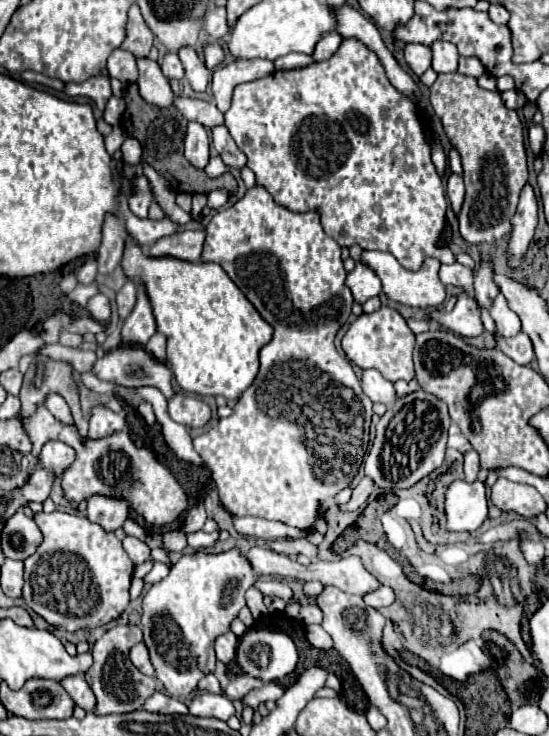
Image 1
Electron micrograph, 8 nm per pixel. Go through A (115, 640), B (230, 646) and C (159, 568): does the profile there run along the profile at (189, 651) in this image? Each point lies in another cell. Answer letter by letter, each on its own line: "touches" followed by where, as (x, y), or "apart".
A: touches (141, 630)
B: touches (214, 644)
C: touches (163, 577)

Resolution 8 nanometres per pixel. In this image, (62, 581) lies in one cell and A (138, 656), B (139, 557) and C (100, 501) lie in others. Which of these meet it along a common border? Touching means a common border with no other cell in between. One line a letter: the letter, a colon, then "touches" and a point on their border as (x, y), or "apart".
A: apart
B: touches (126, 551)
C: touches (98, 525)

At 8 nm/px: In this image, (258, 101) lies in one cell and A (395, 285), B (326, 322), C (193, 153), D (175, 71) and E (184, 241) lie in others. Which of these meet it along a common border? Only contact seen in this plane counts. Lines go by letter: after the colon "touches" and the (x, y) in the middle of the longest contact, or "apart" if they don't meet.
A: touches (386, 251)
B: touches (300, 212)
C: apart
D: apart
E: apart

